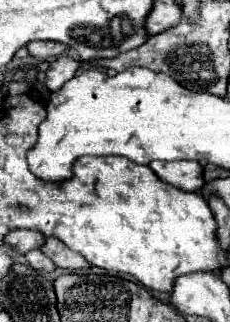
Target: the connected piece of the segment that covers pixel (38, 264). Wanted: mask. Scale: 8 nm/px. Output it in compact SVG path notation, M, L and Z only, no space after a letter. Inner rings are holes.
M34 249L34 251L26 253L24 257L26 257L26 261L28 261L36 271L54 271L54 269L56 269L56 265L54 265L40 249Z

